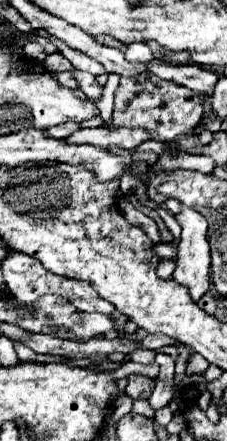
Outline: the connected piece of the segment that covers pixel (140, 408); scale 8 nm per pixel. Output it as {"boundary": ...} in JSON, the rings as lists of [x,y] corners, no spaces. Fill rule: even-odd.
{"boundary":[[[136,399],[134,401],[134,407],[132,407],[132,413],[144,415],[144,417],[148,417],[148,419],[154,421],[154,409],[150,407],[150,403],[146,399]]]}

